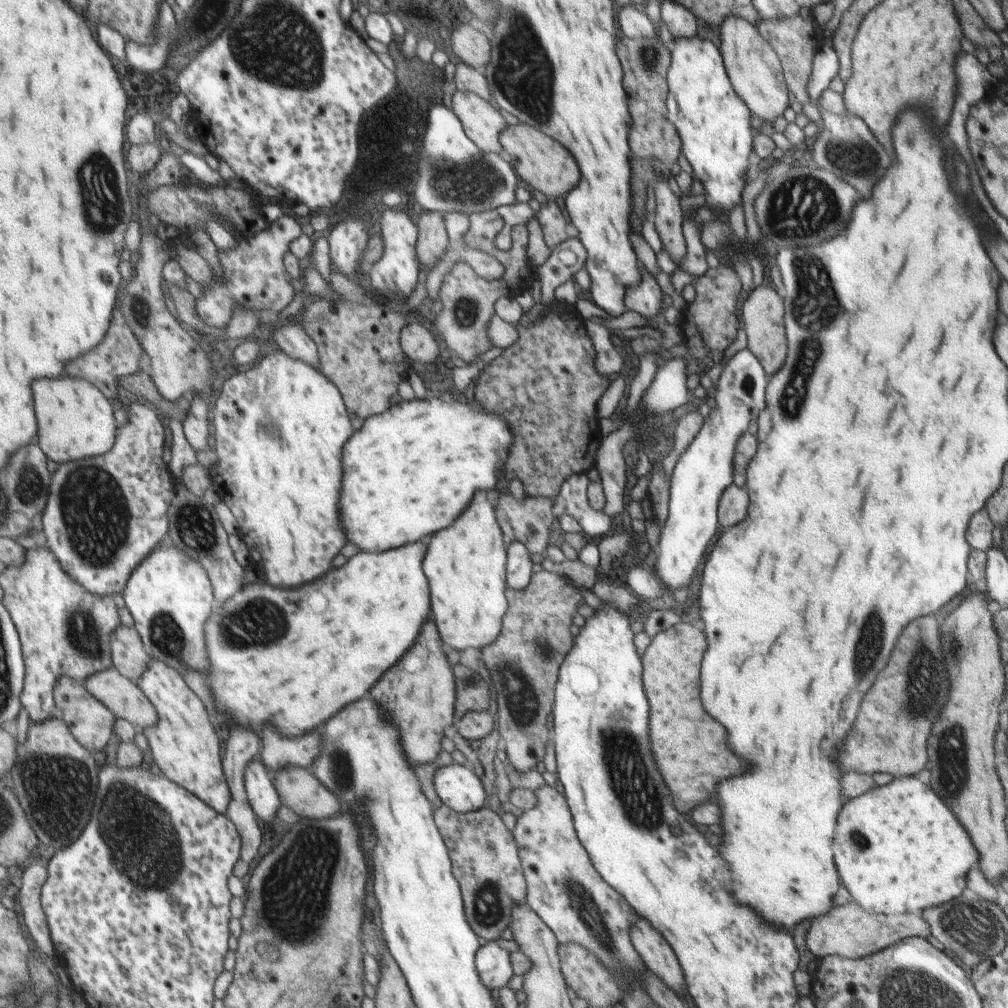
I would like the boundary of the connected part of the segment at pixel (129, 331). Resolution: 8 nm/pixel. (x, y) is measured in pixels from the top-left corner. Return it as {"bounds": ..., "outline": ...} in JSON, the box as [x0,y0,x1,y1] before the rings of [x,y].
{"bounds":[67,307,147,399],"outline":[[[119,307],[114,308],[114,319],[111,320],[109,330],[105,338],[103,338],[102,343],[99,344],[99,348],[95,348],[87,356],[81,356],[77,360],[77,366],[71,360],[67,372],[71,376],[79,376],[79,378],[91,380],[97,388],[102,389],[105,396],[111,396],[112,399],[115,399],[117,392],[119,392],[119,378],[131,376],[131,374],[139,372],[142,368],[141,363],[145,359],[147,359],[145,348],[139,342],[138,336],[135,336],[131,325],[127,324],[126,316],[121,312],[121,307]]]}

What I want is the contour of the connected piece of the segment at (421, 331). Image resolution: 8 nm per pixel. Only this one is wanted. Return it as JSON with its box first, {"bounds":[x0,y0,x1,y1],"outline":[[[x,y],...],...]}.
{"bounds":[401,321,437,364],"outline":[[[416,321],[407,324],[401,330],[401,347],[403,352],[407,352],[407,358],[411,362],[419,364],[431,364],[437,358],[437,348],[435,338]]]}

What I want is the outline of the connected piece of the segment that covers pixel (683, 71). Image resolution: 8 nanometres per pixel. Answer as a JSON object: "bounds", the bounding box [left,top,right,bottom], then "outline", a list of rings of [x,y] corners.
{"bounds":[666,34,751,215],"outline":[[[697,34],[691,38],[675,38],[670,49],[670,61],[666,72],[667,120],[673,124],[679,136],[681,154],[692,168],[692,176],[703,186],[703,198],[706,206],[716,215],[729,214],[731,206],[741,205],[741,190],[747,184],[747,158],[751,154],[751,130],[749,130],[749,109],[743,98],[739,96],[731,85],[726,72],[722,52],[700,39]]]}

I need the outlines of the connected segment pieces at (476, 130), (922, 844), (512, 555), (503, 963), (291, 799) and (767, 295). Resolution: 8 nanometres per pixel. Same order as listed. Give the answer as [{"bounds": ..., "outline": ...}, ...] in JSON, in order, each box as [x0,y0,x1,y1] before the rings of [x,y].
[{"bounds":[451,90,506,154],"outline":[[[455,90],[451,97],[451,108],[461,121],[466,135],[479,149],[495,154],[503,152],[498,136],[506,124],[492,102],[472,92]]]},{"bounds":[835,776,979,917],"outline":[[[915,776],[895,777],[888,784],[875,786],[869,792],[857,798],[851,798],[847,802],[847,808],[843,808],[843,820],[839,820],[839,840],[835,840],[835,864],[839,864],[839,880],[843,880],[844,894],[865,912],[884,915],[902,915],[904,912],[910,912],[919,917],[927,908],[933,908],[957,898],[965,888],[965,874],[975,865],[977,856],[979,856],[978,849],[971,842],[971,837],[965,832],[965,828],[957,822],[953,812],[947,808],[947,804],[931,790],[931,786],[919,782]]]},{"bounds":[507,540,531,588],"outline":[[[513,540],[507,546],[507,588],[525,588],[531,576],[531,560],[527,548]]]},{"bounds":[474,941,514,990],"outline":[[[494,941],[486,942],[479,948],[474,963],[482,983],[491,990],[505,987],[514,974],[510,954]]]},{"bounds":[271,767,343,820],"outline":[[[287,767],[271,777],[283,805],[300,818],[325,820],[343,810],[341,800],[330,788],[325,788],[310,769]]]},{"bounds":[742,286,785,376],"outline":[[[757,286],[748,294],[742,304],[742,320],[747,340],[746,348],[754,353],[766,369],[767,376],[773,376],[781,370],[785,362],[785,334],[783,334],[783,322],[781,322],[781,298],[769,288],[769,286]]]}]

